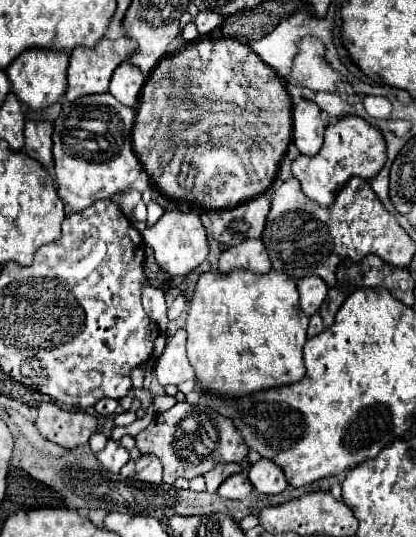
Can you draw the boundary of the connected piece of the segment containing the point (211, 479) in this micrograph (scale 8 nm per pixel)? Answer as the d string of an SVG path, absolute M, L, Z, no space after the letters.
M219 463L215 469L211 469L209 473L205 473L205 483L207 483L207 491L215 493L219 489L219 485L233 473L241 471L241 465L237 463Z

